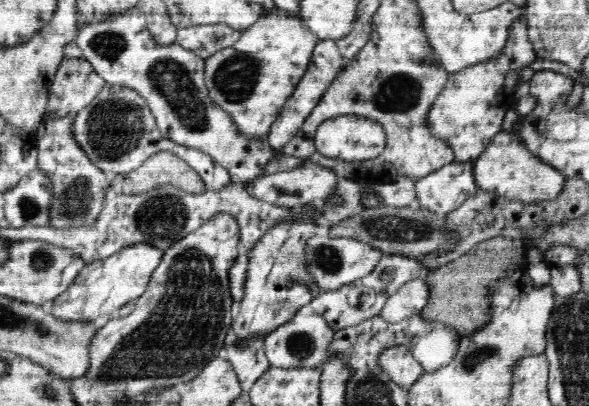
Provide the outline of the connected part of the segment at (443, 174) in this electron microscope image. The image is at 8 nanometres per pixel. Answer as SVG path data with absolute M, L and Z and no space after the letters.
M452 162L416 181L416 205L445 216L478 191L473 162Z

